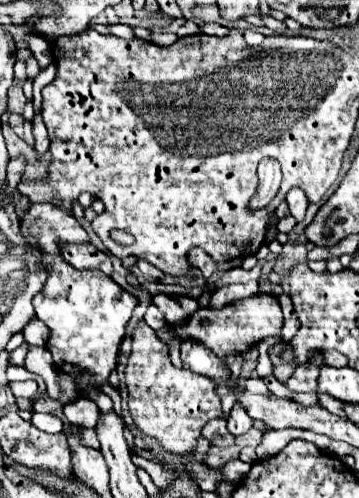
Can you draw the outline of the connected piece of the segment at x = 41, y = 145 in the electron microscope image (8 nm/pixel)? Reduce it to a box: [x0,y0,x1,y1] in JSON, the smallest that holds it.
[33,113,49,155]

